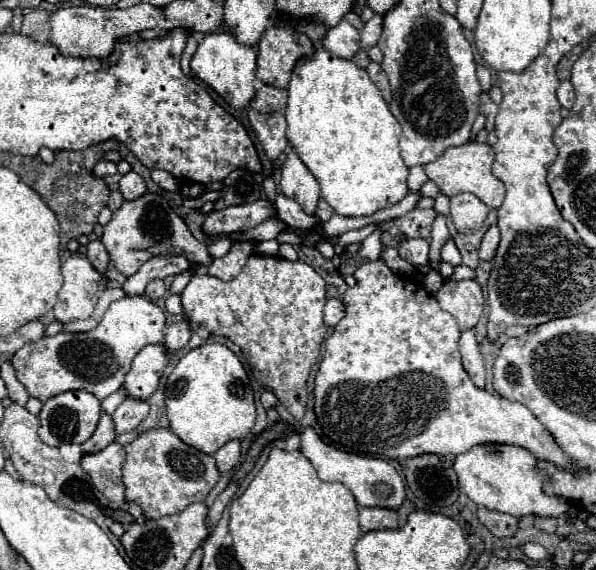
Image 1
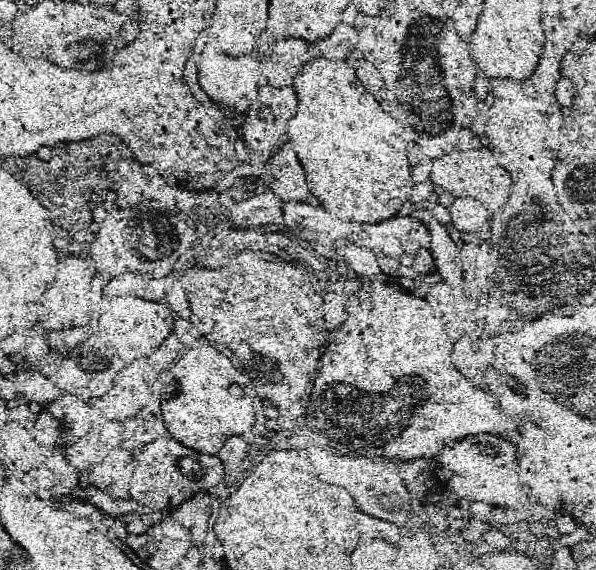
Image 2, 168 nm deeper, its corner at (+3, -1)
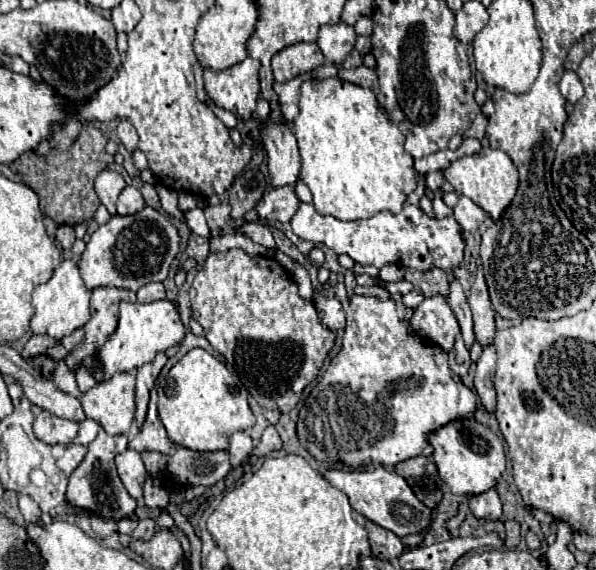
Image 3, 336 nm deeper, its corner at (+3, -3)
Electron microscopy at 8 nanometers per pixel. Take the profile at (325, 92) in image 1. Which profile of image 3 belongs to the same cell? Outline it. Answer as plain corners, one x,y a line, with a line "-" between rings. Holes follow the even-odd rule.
310,78
302,84
300,114
292,122
292,132
298,140
302,170
300,178
314,196
314,208
320,214
330,214
338,220
364,220
388,210
398,214
406,196
416,188
416,172
412,156
404,149
405,136
400,128
380,110
380,104
370,88
362,88
340,78

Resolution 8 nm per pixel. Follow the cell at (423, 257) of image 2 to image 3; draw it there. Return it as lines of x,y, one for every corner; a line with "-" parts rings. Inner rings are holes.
406,268
406,280
416,286
418,292
424,296
434,296
434,294
444,294
448,296
448,276
440,268
430,268
426,272

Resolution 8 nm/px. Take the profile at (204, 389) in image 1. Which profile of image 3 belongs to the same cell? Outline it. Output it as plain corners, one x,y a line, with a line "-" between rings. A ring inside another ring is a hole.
202,348
190,350
166,374
158,388
158,416
174,444
198,452
226,450
232,432
248,432
254,426
248,392
240,378

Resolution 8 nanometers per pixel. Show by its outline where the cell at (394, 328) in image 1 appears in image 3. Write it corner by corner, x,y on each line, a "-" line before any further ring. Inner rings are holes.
352,296
346,312
346,328
340,352
330,360
320,382
308,394
298,418
300,444
316,460
340,460
352,468
370,464
396,466
414,456
432,456
430,434
452,420
474,418
478,396
462,384
460,376
450,370
448,354
434,342
410,332
412,308
392,298
380,300
376,296

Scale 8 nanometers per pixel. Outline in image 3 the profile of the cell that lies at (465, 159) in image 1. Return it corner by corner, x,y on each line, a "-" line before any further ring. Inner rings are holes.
484,148
478,154
464,156
454,160
444,172
444,178
454,186
454,192
460,196
468,196
474,204
478,204
484,212
488,212
494,220
504,212
504,208
512,202
518,188
518,170
512,164
510,156
502,150

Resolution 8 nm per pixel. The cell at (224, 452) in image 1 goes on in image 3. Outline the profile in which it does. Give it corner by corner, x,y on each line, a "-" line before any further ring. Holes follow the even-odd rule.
234,432
234,434
230,436
228,454
230,454
230,464
232,464
232,466
242,464
242,460
246,460
252,450
254,450
252,438
250,438
246,432

